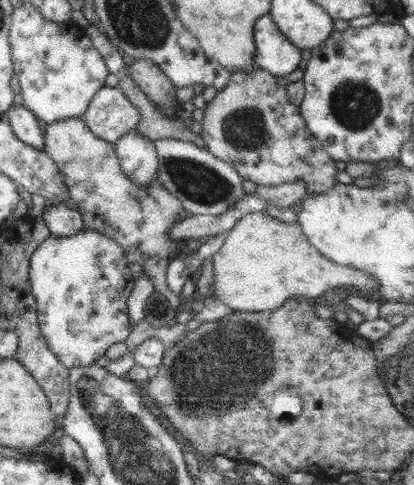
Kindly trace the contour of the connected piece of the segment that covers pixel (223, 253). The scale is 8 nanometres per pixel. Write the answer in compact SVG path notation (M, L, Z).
M264 212L262 214L258 213L246 213L237 223L236 226L232 228L228 233L226 233L226 242L224 242L224 246L214 254L212 257L214 264L214 282L212 285L212 297L214 299L219 300L222 304L230 307L230 309L234 309L235 311L245 311L245 312L268 312L272 310L276 310L276 308L280 308L280 306L284 305L284 302L288 301L288 298L299 298L299 299L317 299L322 297L325 293L333 291L335 288L356 288L356 290L360 290L360 296L368 297L369 299L380 300L380 285L379 280L374 279L372 275L361 272L360 270L355 270L349 268L348 266L341 266L340 264L336 264L336 262L332 262L332 260L328 260L328 258L324 257L320 254L318 249L314 249L312 245L310 245L309 240L303 234L301 227L297 222L282 222L277 218L270 216L268 213Z

